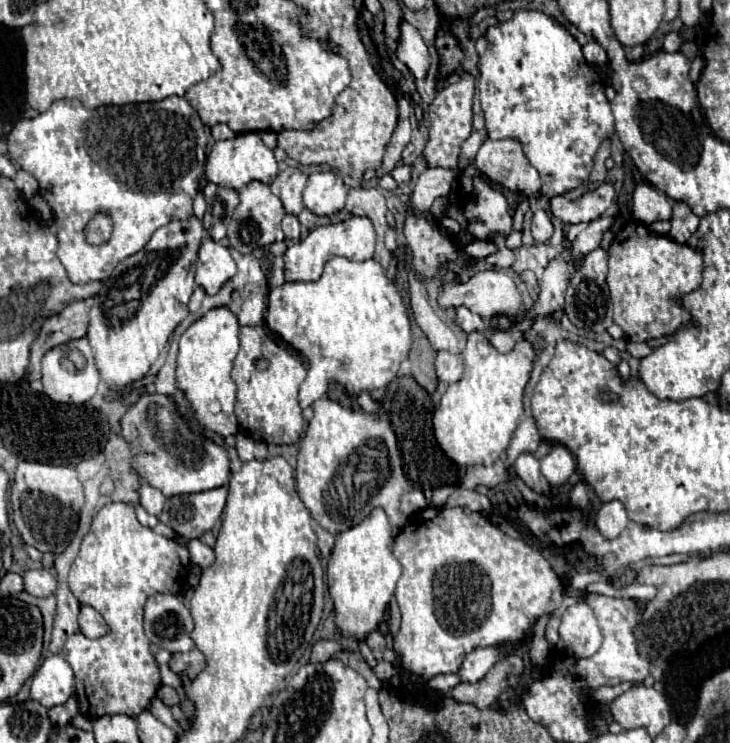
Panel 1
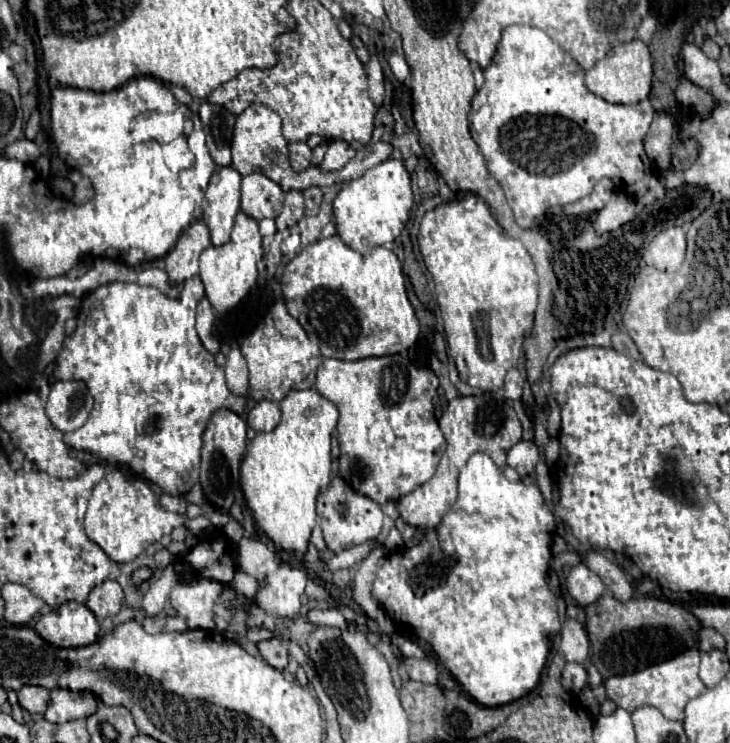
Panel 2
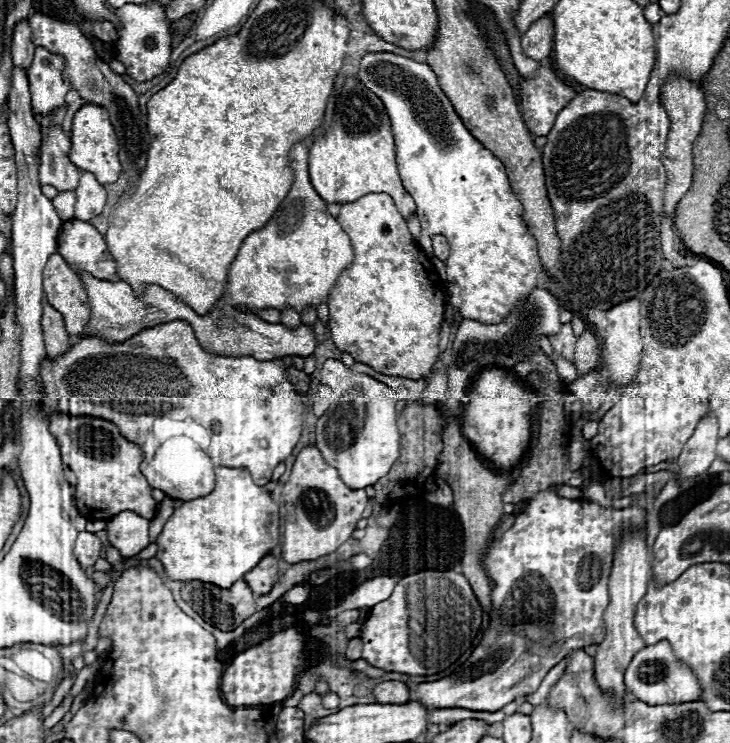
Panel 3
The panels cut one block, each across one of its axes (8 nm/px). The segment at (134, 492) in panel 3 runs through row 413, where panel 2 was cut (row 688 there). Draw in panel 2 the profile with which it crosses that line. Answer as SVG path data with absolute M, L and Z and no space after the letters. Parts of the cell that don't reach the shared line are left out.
M70 690L50 691L49 706L41 720L48 724L66 724L68 720L88 718L96 712L96 698L88 692L70 692Z

